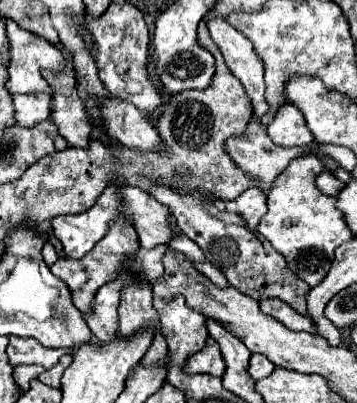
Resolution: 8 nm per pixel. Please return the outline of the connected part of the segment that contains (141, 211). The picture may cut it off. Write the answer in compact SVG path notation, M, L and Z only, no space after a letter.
M109 185L99 195L95 205L89 207L85 213L59 215L51 221L51 227L53 227L55 237L63 243L67 257L69 259L81 259L81 257L85 257L85 253L89 253L103 239L103 235L109 229L109 221L113 221L113 217L117 217L119 213L133 217L133 225L135 225L135 229L139 233L139 241L145 249L155 249L159 245L167 245L173 239L175 229L171 227L171 211L165 205L161 205L155 197L151 197L143 189L117 187L117 185Z

